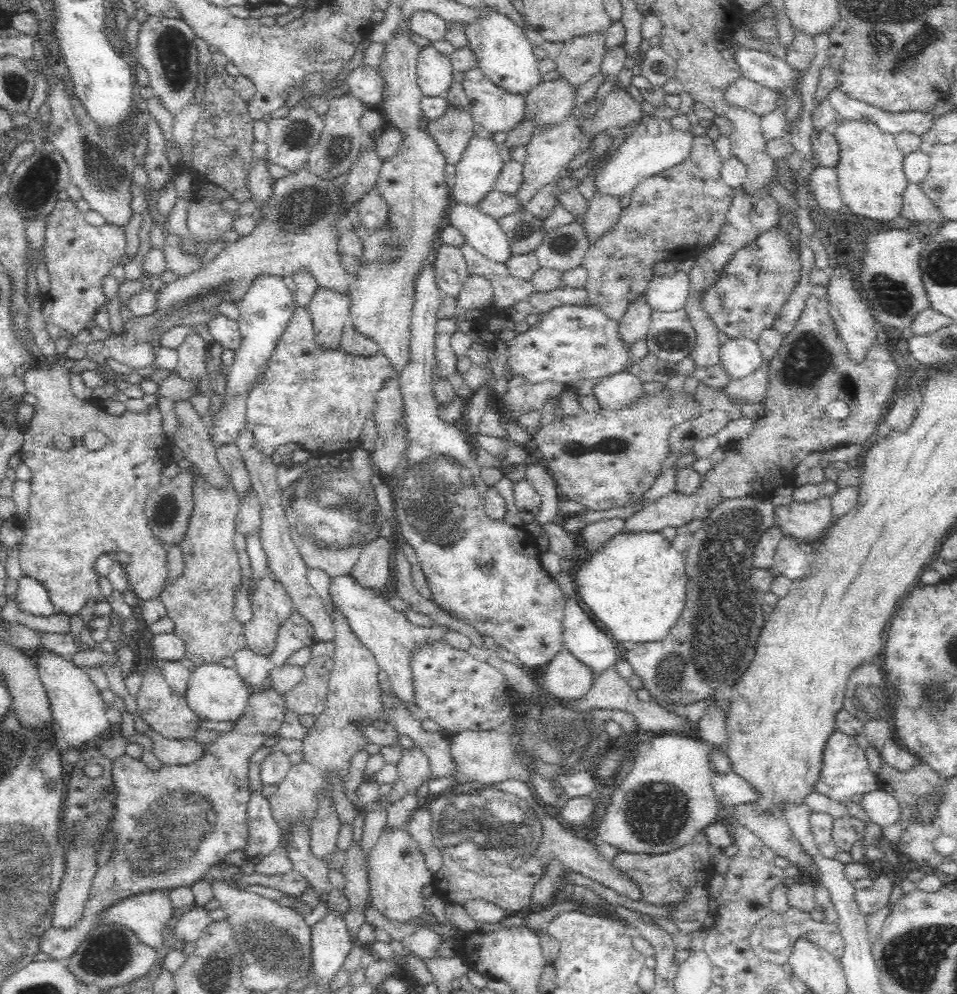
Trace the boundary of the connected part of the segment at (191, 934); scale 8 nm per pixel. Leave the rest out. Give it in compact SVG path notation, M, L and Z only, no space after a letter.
M198 907L195 910L179 915L174 932L167 932L166 942L184 940L184 942L196 942L213 922L209 916L207 907Z

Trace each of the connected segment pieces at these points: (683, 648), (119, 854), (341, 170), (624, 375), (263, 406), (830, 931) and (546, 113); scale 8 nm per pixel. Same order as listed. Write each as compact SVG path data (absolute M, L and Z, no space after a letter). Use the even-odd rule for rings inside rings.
M734 498L734 500L726 500L722 502L720 506L716 506L710 513L710 516L703 522L693 535L693 541L687 550L682 553L683 561L685 564L685 575L687 580L686 585L686 606L684 606L684 612L680 614L680 618L672 625L672 628L668 631L668 634L664 638L658 639L654 642L639 642L634 644L628 652L624 655L624 660L630 664L633 668L634 674L636 674L642 681L643 687L646 691L650 692L650 696L654 702L666 702L666 704L690 704L704 700L714 694L720 694L723 687L731 685L733 682L746 670L746 667L750 664L751 658L754 654L754 647L758 640L760 631L762 630L765 615L763 614L763 608L761 607L761 595L759 595L753 588L750 582L750 574L753 565L753 553L755 547L759 542L762 534L769 528L775 526L775 506L769 500L762 500L762 498Z
M268 688L268 690L261 690L258 693L252 694L245 706L245 711L242 716L239 716L235 721L233 721L233 727L230 730L218 733L216 740L212 740L210 744L202 744L201 755L189 763L178 763L173 765L167 765L162 763L162 766L158 770L150 770L146 766L146 762L142 762L142 759L131 758L128 754L124 753L122 756L115 758L113 761L113 777L114 783L117 786L116 794L116 814L111 822L111 845L109 846L108 858L104 863L100 864L98 872L94 875L92 886L90 886L90 892L88 900L86 900L85 910L82 914L82 918L78 920L78 923L72 928L56 928L51 927L48 932L46 932L46 938L40 940L39 946L41 946L41 952L46 954L50 959L57 961L66 961L70 959L82 945L82 942L90 935L90 932L96 928L96 926L101 925L103 922L103 917L110 913L111 909L114 909L119 903L126 901L127 899L132 899L133 897L138 897L140 894L149 893L150 891L160 891L160 890L172 890L178 887L192 887L196 882L200 880L204 881L204 878L208 878L208 874L211 874L210 868L216 866L216 864L221 863L225 860L228 854L236 852L236 850L242 850L245 852L248 850L248 838L250 838L250 833L248 833L248 817L247 810L249 800L251 798L252 788L250 788L250 772L248 771L248 760L256 750L264 746L263 742L267 738L276 737L278 735L278 730L282 728L284 724L284 716L286 716L286 698L285 694L281 694L278 690L274 688Z
M338 96L330 100L329 109L323 115L324 126L319 141L316 146L313 146L305 162L308 174L320 180L332 182L350 170L350 166L353 165L364 146L372 143L369 140L369 134L360 128L358 122L359 114L366 108L367 106L361 100L352 96Z
M629 371L606 375L594 386L593 394L600 407L620 410L630 406L634 398L644 393L642 380Z
M297 307L267 360L262 384L246 397L247 424L264 457L270 458L277 448L290 443L297 444L313 457L353 450L366 418L375 411L378 390L399 375L382 351L370 358L350 356L339 348L322 352L313 338L307 309Z
M786 908L782 914L780 912L770 912L768 916L758 920L754 930L752 930L749 943L754 955L762 961L777 963L787 968L789 957L791 956L796 941L806 939L812 945L825 949L832 957L840 960L845 950L844 938L841 936L839 927L836 923L822 921L815 922L811 916L797 910L796 908Z
M566 78L543 80L536 88L526 94L526 117L538 117L538 127L560 122L574 108L574 98L579 86L571 84Z

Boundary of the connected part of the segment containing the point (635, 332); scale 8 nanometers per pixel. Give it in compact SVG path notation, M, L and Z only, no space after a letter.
M646 292L638 295L630 303L626 314L619 320L618 328L620 337L630 345L630 348L648 332L654 311L646 299Z

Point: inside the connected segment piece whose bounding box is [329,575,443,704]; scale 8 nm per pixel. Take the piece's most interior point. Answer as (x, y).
(392, 639)

